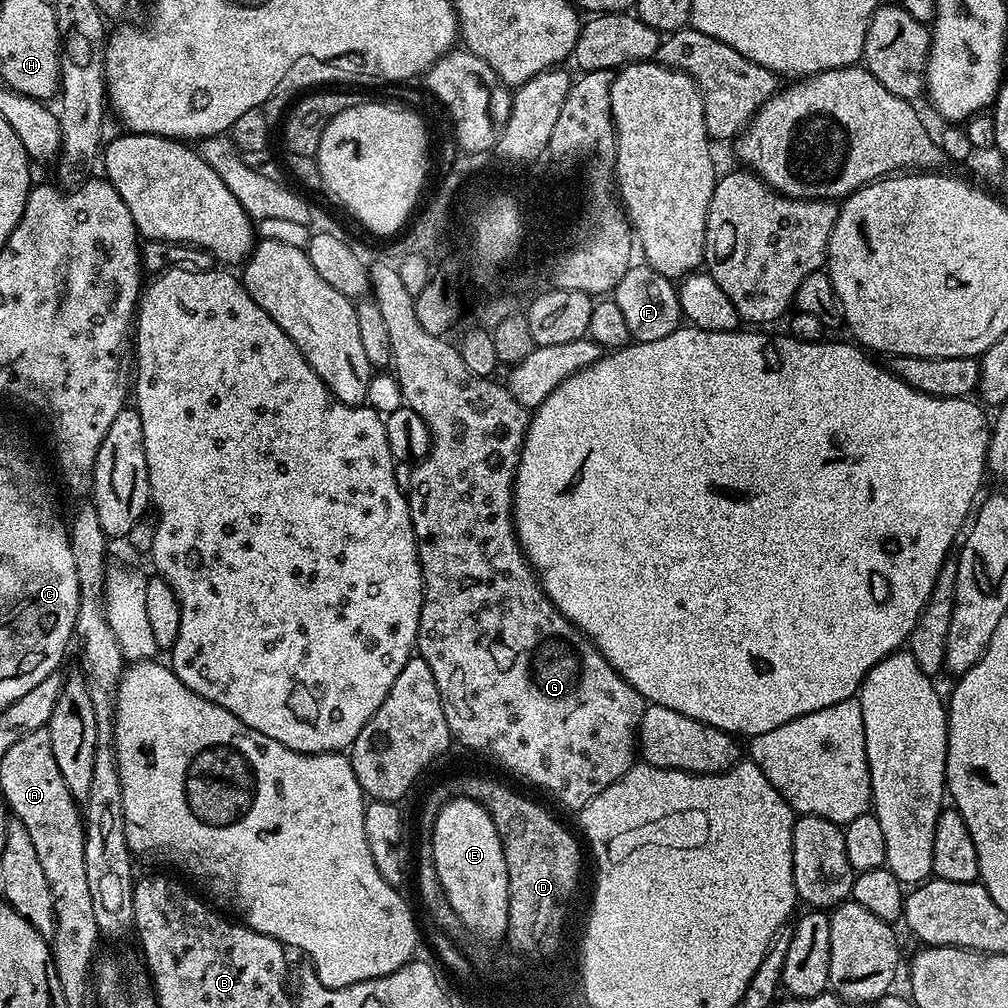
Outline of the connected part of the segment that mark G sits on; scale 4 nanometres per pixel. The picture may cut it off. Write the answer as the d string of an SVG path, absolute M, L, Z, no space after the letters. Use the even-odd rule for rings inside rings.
M388 264L371 265L370 292L375 304L380 307L383 321L386 322L392 351L390 368L400 387L403 403L412 408L414 414L422 418L422 422L426 422L428 433L432 435L432 447L429 448L428 455L413 467L416 469L409 474L408 480L406 476L406 495L424 579L424 601L418 622L416 648L418 655L434 673L434 682L438 686L448 729L451 730L457 745L460 743L472 752L481 752L482 755L497 760L506 771L513 772L516 776L525 776L530 783L545 788L554 799L561 800L566 807L573 810L582 809L598 794L602 794L602 790L622 779L632 767L638 752L638 729L646 701L642 694L638 694L638 690L634 690L634 686L630 686L630 682L626 682L616 673L614 666L610 666L610 662L596 649L596 645L552 605L516 540L516 529L512 522L512 482L516 479L516 463L520 460L524 436L528 432L529 409L523 408L508 393L503 383L495 384L495 379L476 376L470 370L466 370L466 362L462 362L462 354L455 343L451 344L443 335L428 334L419 325L413 293L408 293L398 269L391 268Z

